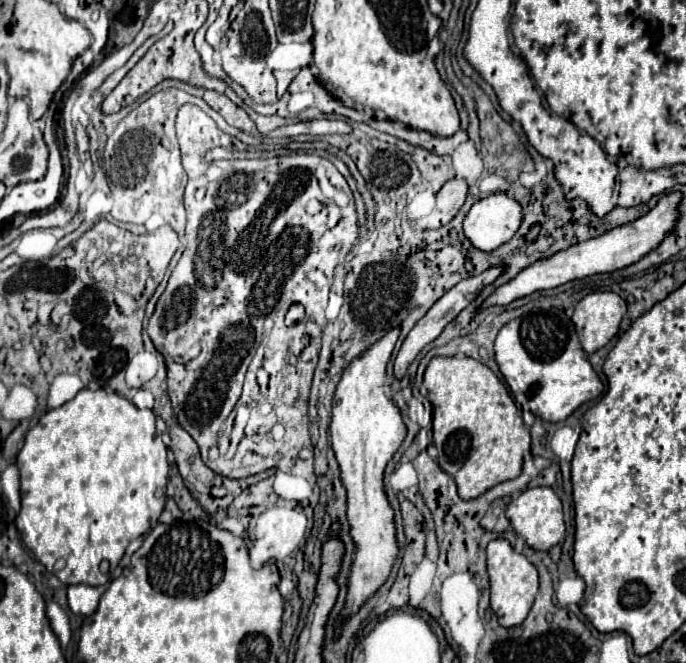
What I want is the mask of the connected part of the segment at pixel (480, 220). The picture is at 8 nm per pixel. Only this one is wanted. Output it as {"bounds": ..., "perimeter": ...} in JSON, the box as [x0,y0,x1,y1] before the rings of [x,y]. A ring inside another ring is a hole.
{"bounds":[464,193,522,251],"perimeter":[[[494,193],[472,205],[464,219],[464,233],[480,251],[494,251],[508,243],[522,225],[522,207],[506,193]]]}

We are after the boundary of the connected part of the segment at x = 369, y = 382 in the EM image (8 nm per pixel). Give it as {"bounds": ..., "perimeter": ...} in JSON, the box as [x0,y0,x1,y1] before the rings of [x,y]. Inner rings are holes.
{"bounds":[330,327,406,617],"perimeter":[[[400,327],[390,329],[382,339],[370,345],[360,357],[356,357],[342,373],[332,401],[330,439],[336,453],[342,483],[348,493],[348,521],[350,535],[356,541],[356,557],[348,577],[348,597],[344,617],[356,613],[368,597],[388,579],[394,565],[398,543],[394,529],[394,511],[388,505],[382,487],[382,475],[386,463],[406,437],[406,425],[398,405],[386,395],[386,365],[394,351]]]}

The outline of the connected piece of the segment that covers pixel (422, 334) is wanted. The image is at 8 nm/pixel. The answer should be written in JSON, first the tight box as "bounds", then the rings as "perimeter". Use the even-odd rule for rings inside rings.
{"bounds":[394,265,504,379],"perimeter":[[[504,265],[490,267],[490,269],[486,269],[486,271],[480,273],[480,275],[474,275],[474,277],[468,277],[468,279],[460,281],[456,287],[452,287],[448,293],[444,293],[444,295],[440,297],[440,301],[436,301],[436,305],[416,323],[416,327],[414,327],[414,329],[408,333],[408,337],[404,339],[404,343],[402,343],[400,351],[398,351],[398,357],[396,357],[396,361],[394,361],[394,375],[400,379],[400,377],[406,373],[408,365],[414,361],[414,357],[422,351],[422,347],[426,347],[428,343],[432,343],[432,341],[444,331],[444,327],[446,327],[450,321],[454,321],[454,319],[458,317],[458,313],[460,313],[466,305],[470,305],[470,303],[482,293],[482,289],[484,289],[486,285],[494,283],[494,281],[498,279],[498,275],[502,275],[502,273],[504,273]]]}

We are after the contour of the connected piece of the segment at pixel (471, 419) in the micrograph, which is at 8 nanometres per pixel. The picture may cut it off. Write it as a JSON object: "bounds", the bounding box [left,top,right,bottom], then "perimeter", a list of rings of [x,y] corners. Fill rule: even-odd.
{"bounds":[424,357,531,499],"perimeter":[[[434,357],[426,367],[424,385],[428,389],[428,401],[432,403],[434,445],[438,449],[438,463],[448,475],[454,477],[458,485],[458,495],[462,499],[474,499],[490,487],[520,475],[522,457],[531,448],[530,431],[524,425],[506,387],[486,365],[472,357]]]}

